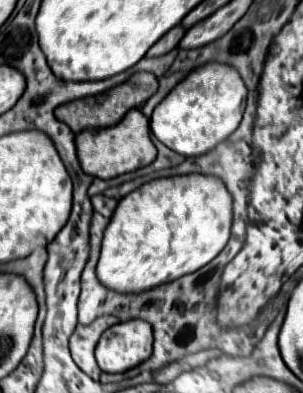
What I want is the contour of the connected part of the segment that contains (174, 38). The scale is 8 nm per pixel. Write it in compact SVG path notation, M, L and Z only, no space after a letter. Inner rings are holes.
M176 25L176 27L172 27L158 43L154 43L150 49L148 49L148 53L146 53L146 57L148 59L152 59L152 57L160 57L160 55L166 55L166 53L170 53L172 49L176 49L178 47L178 43L180 43L180 37L184 35L186 31L182 29L182 25Z

